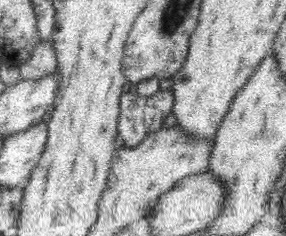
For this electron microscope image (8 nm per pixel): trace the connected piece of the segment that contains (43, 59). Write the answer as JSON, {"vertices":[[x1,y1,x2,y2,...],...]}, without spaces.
{"vertices":[[54,36,41,41,27,59,20,66,22,80,40,79,42,76,50,75,58,68,58,50]]}

